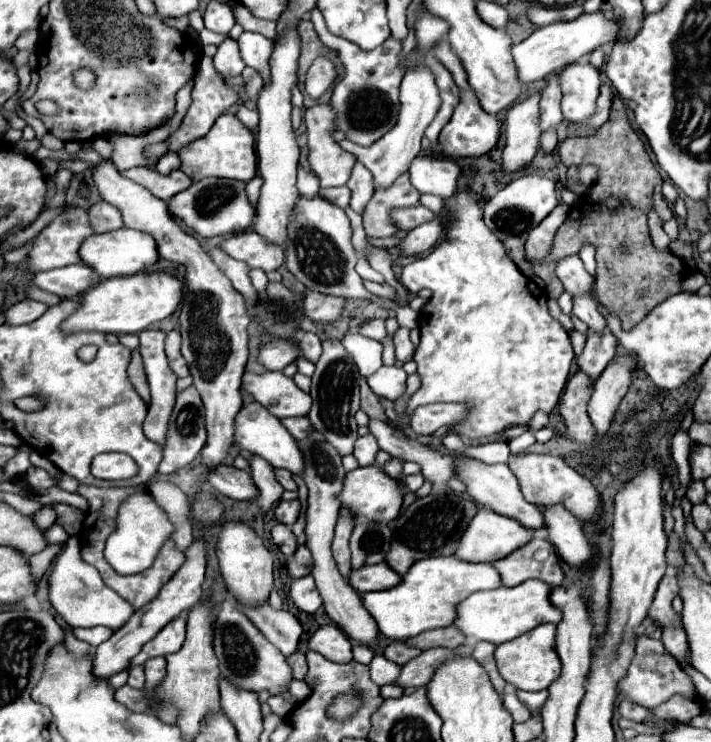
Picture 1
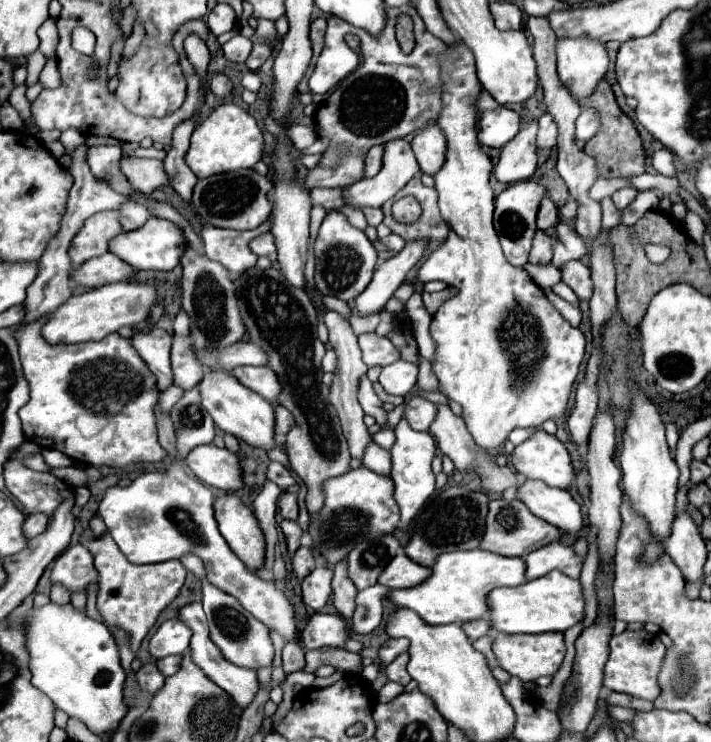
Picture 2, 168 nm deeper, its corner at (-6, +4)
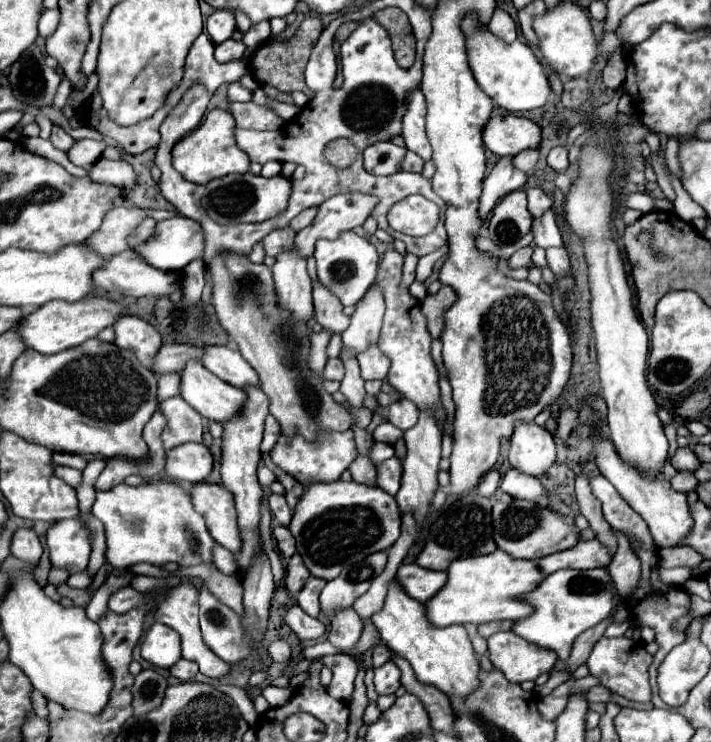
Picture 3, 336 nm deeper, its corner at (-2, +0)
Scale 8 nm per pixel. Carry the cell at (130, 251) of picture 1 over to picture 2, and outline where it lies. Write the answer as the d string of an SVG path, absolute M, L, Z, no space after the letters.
M149 217L141 231L123 231L111 241L111 253L119 255L125 263L131 263L135 269L153 269L153 271L171 271L179 265L179 259L187 247L183 229L167 219Z

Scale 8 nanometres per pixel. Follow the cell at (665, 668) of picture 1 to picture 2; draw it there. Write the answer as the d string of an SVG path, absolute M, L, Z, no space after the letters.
M641 629L641 631L623 631L621 635L613 635L609 641L609 661L605 663L605 679L603 685L611 691L627 693L633 697L641 697L647 701L655 701L659 695L657 675L665 657L665 645L657 635Z

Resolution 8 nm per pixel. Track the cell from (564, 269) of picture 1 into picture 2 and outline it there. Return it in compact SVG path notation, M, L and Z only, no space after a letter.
M565 221L555 227L555 239L557 243L553 245L553 261L551 261L555 267L561 267L571 259L583 259L587 255L585 241Z

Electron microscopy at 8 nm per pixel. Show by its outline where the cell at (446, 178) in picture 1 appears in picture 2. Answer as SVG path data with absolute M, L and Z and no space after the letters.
M431 123L417 129L413 133L411 147L423 173L433 175L435 171L439 171L445 159L445 137L437 125Z

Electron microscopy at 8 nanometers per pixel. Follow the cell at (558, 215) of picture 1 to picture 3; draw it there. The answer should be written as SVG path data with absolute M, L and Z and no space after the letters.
M527 189L527 199L533 219L539 219L539 215L545 215L547 209L551 209L551 199L541 189Z

